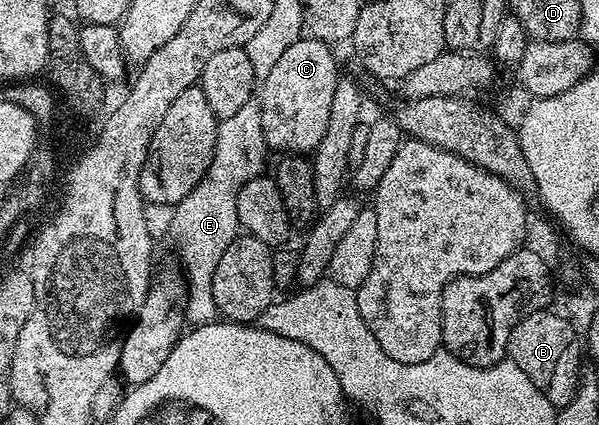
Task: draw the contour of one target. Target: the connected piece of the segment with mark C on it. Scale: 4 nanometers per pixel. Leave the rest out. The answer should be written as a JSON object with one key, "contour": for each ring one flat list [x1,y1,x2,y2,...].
{"contour":[[303,37,297,39,280,61,260,83,262,100,262,124,264,137,271,148,278,153,312,153,324,141,328,129,328,113,332,105,332,93,340,78,338,63,334,60,331,44,321,39]]}

